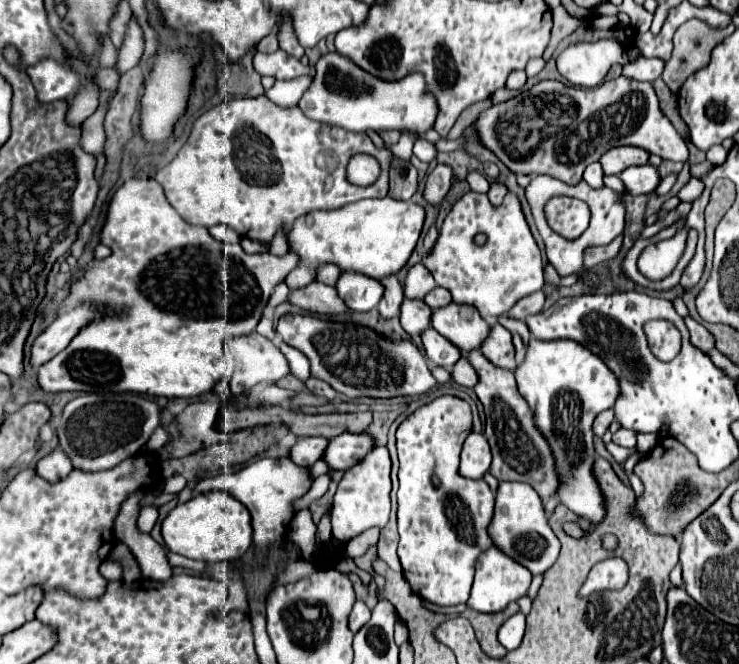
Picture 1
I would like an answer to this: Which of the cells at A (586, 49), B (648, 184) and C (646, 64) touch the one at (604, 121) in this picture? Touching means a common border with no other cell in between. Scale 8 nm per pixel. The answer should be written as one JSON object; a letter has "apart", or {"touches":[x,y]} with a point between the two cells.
{"A":{"touches":[582,87]},"B":{"touches":[633,165]},"C":{"touches":[635,78]}}

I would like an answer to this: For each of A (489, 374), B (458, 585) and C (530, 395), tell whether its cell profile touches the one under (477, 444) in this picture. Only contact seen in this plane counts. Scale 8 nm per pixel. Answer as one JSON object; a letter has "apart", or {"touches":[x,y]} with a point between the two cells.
{"A":{"touches":[489,449]},"B":{"touches":[459,462]},"C":"apart"}

